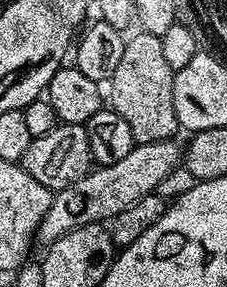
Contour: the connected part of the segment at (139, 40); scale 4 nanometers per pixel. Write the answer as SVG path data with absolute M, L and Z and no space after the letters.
M137 33L126 38L120 65L116 67L116 72L112 72L108 83L108 102L116 113L124 116L128 128L132 128L135 143L169 142L180 130L176 120L176 104L172 100L176 72L168 68L159 35Z

